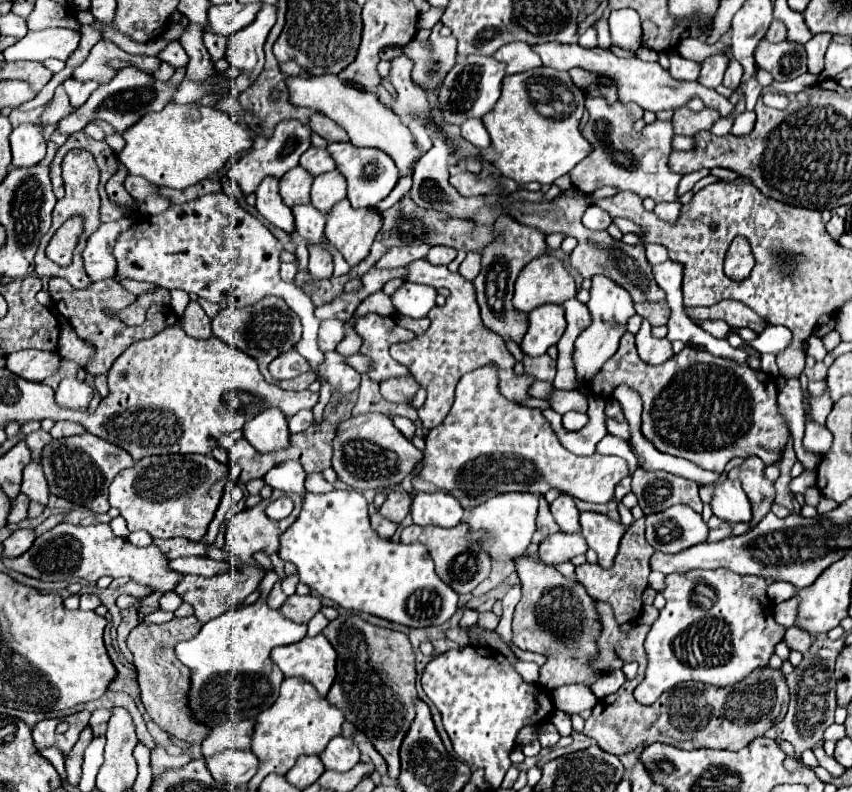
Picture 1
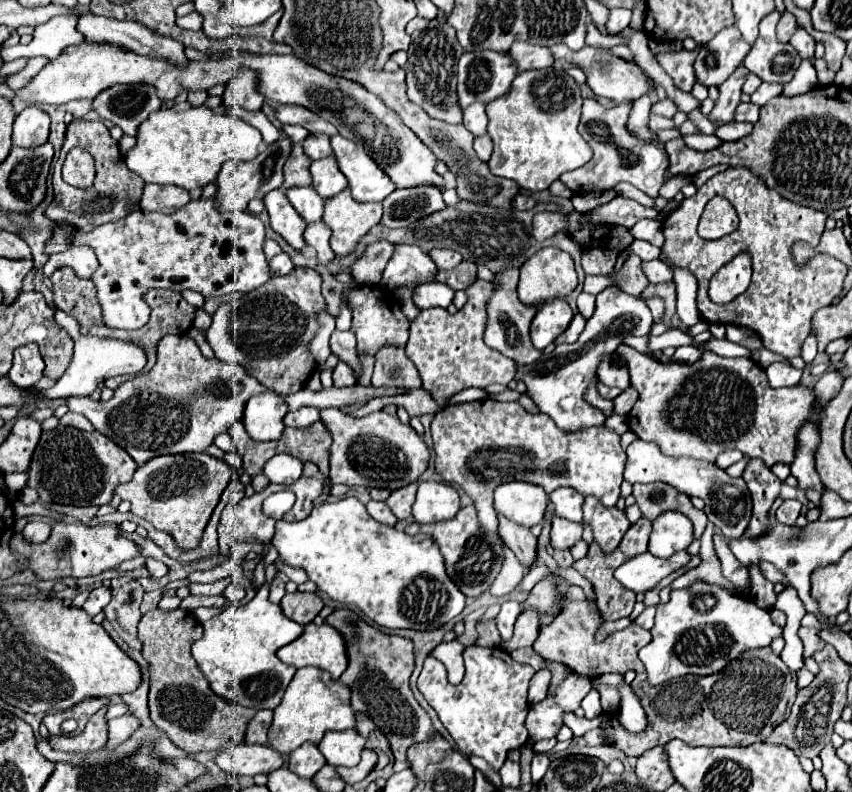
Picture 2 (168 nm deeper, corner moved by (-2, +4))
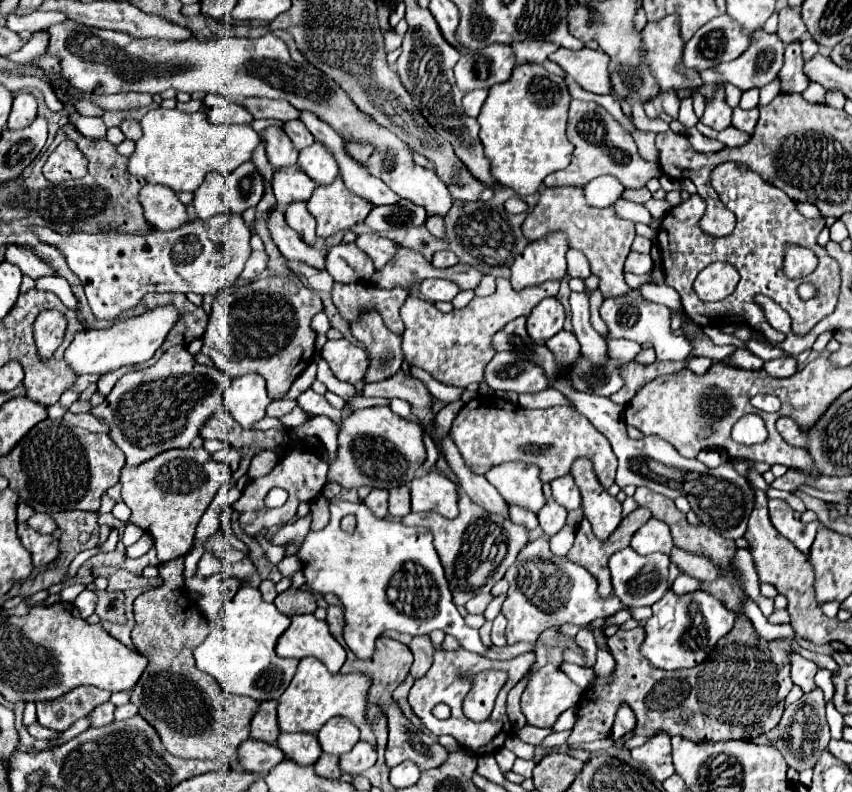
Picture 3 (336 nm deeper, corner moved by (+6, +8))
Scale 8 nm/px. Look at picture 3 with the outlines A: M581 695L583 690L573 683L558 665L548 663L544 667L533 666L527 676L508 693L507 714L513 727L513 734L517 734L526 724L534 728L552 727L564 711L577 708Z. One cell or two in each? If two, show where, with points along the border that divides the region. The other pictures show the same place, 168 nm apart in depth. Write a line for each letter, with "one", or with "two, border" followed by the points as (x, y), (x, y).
A: two, border (525, 677), (526, 682), (519, 697), (519, 706), (527, 723)

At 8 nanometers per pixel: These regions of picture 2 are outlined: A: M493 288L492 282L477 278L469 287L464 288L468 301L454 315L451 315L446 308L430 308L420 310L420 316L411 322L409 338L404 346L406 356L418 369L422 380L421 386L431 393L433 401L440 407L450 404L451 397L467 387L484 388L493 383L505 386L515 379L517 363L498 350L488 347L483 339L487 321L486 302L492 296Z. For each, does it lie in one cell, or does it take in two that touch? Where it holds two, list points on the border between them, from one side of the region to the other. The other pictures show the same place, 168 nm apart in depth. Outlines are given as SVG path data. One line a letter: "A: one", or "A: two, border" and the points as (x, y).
A: one

